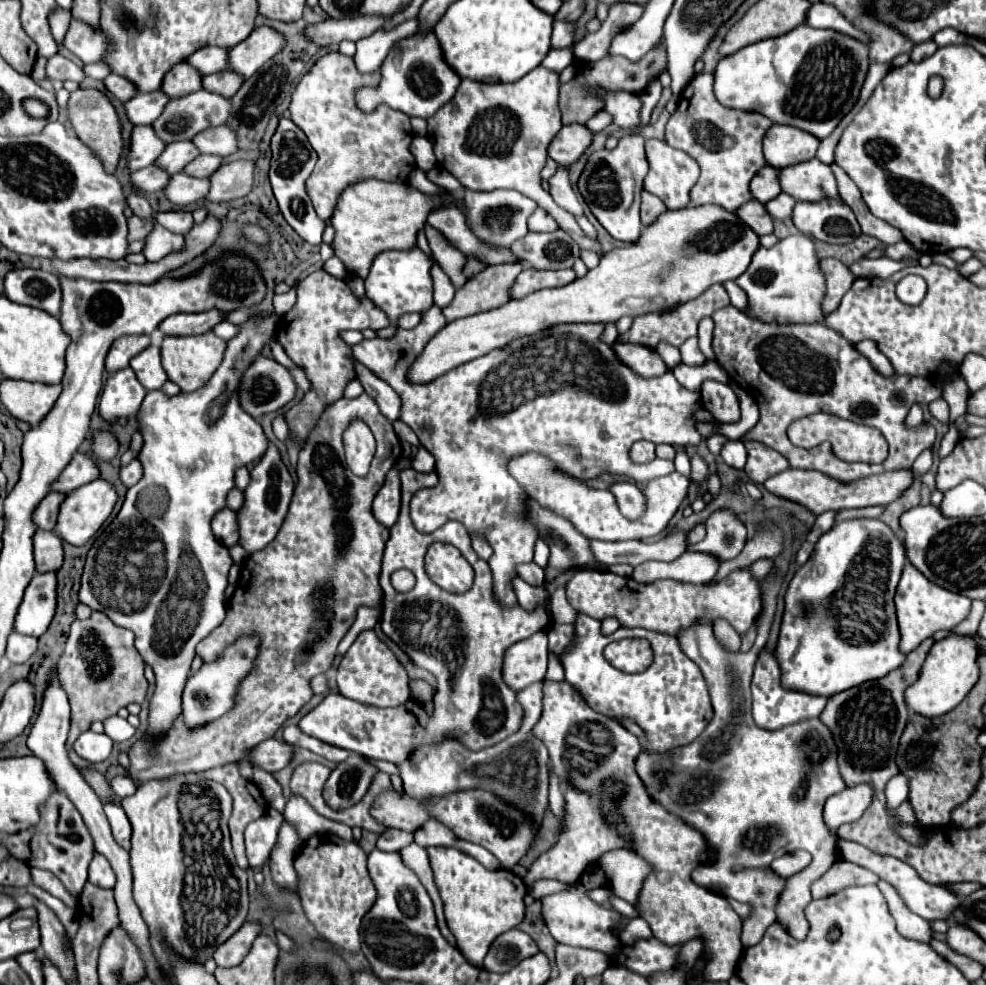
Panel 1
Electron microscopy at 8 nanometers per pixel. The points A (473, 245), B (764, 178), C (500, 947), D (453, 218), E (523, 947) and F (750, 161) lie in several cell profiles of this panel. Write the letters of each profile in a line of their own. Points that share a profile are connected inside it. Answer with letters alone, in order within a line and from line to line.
A D
B
C E
F

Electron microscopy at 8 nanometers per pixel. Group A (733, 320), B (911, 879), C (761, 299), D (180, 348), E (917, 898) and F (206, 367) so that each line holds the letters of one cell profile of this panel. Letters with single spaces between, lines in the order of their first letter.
A
B E
C
D F

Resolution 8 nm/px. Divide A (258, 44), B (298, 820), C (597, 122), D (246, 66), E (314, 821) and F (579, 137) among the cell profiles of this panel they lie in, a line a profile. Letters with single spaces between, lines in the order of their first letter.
A D
B E
C
F

